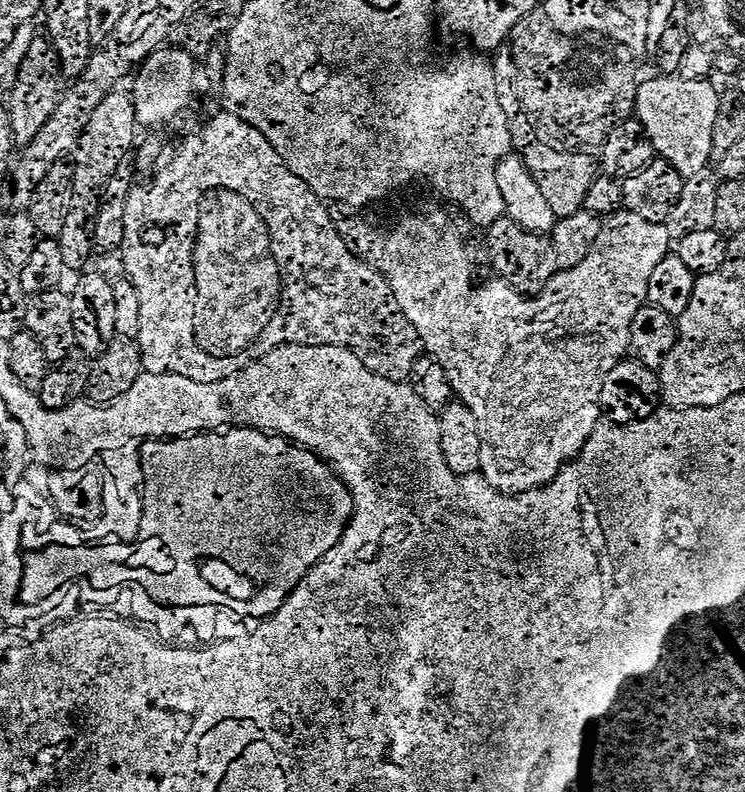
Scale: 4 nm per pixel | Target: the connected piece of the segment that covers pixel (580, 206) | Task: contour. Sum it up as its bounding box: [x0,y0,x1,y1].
[512,132,598,221]

